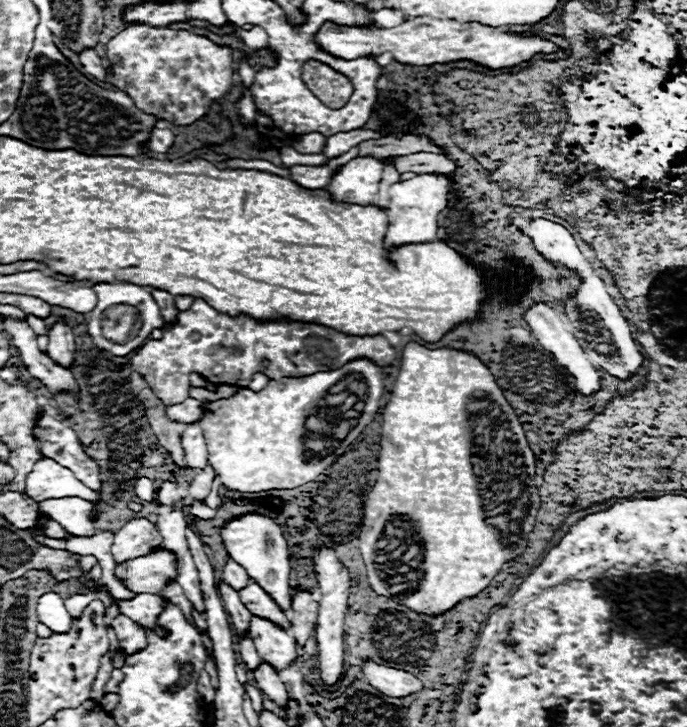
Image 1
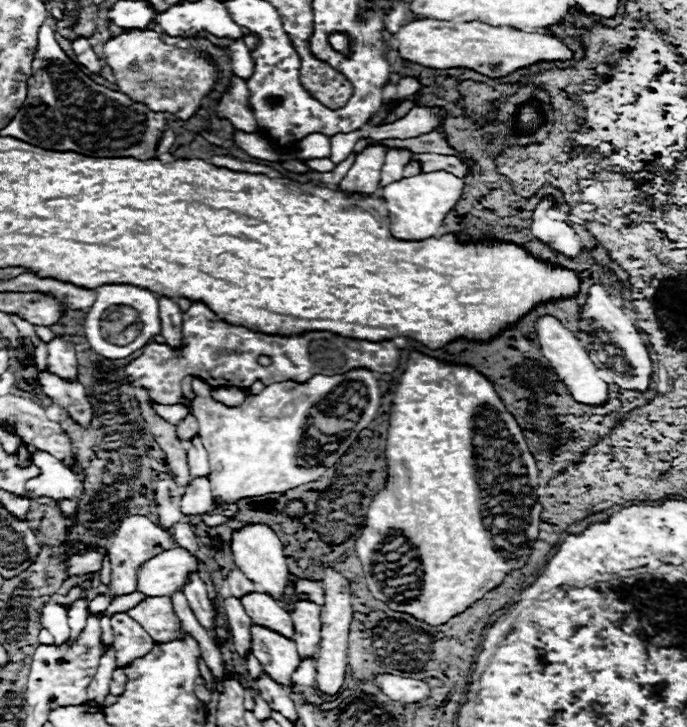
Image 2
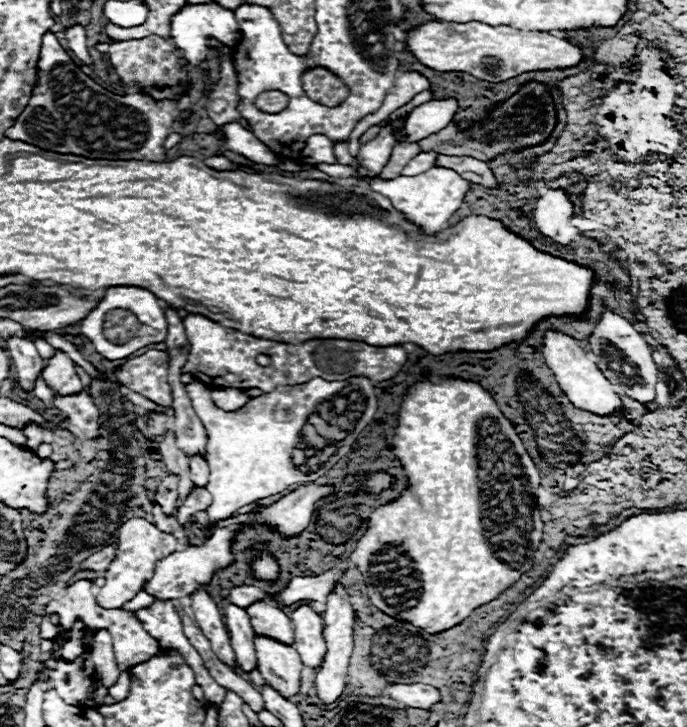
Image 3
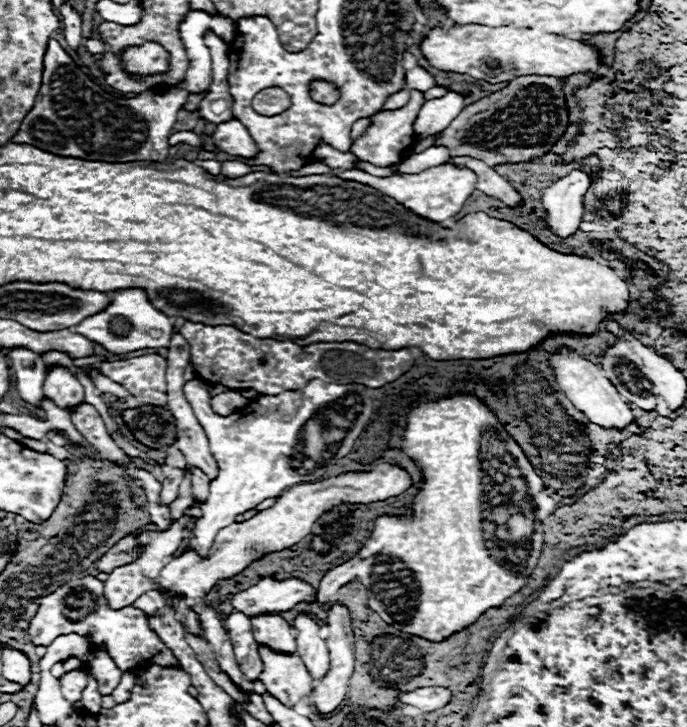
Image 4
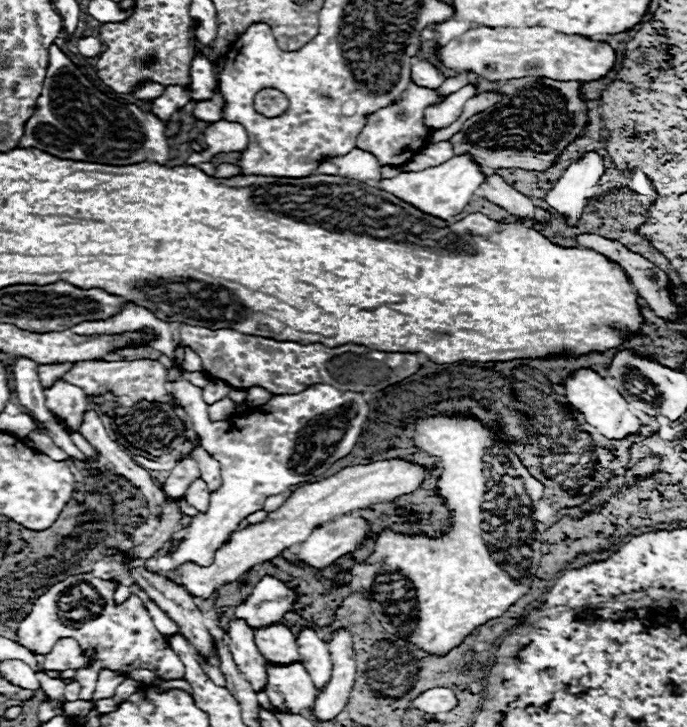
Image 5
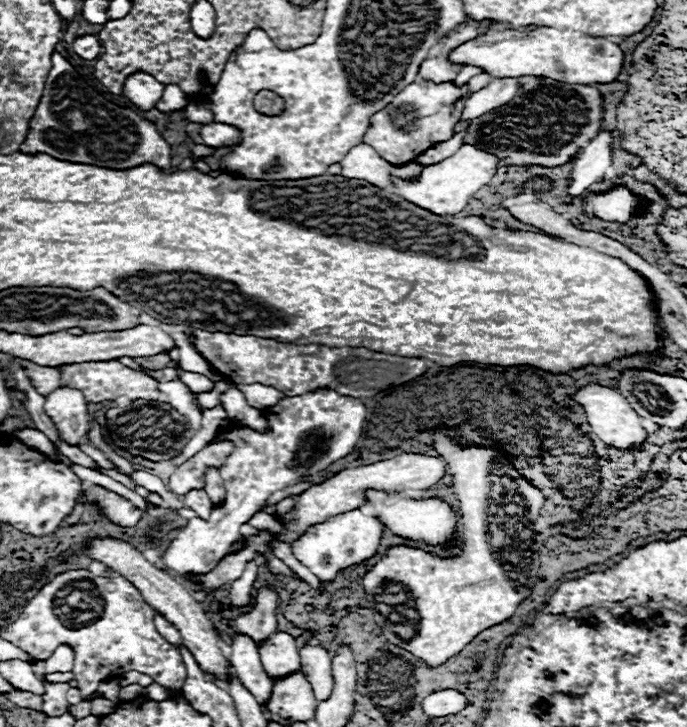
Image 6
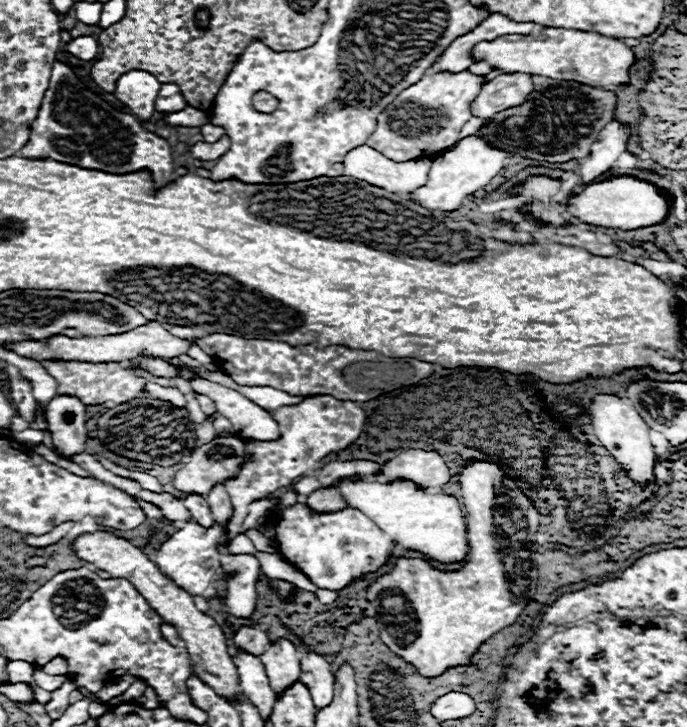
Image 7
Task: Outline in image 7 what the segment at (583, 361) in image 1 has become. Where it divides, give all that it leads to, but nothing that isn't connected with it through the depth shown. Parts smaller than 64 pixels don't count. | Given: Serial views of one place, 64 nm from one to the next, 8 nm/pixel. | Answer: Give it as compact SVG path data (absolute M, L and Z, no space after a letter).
M600 394L592 400L588 416L592 420L592 428L594 428L594 434L598 436L600 444L616 458L618 466L622 466L626 476L630 480L634 480L636 484L642 484L642 486L652 484L654 482L656 454L654 454L654 446L650 442L648 426L642 420L642 416L636 412L632 402L626 400L626 398Z

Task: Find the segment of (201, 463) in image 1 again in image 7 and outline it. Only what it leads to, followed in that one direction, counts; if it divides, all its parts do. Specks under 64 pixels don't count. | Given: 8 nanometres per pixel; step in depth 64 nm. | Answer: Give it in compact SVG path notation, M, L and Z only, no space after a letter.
M192 494L184 500L184 506L188 508L188 512L192 514L192 518L204 526L204 528L210 528L214 524L214 518L210 514L210 508L208 508L208 502L200 496L200 494Z

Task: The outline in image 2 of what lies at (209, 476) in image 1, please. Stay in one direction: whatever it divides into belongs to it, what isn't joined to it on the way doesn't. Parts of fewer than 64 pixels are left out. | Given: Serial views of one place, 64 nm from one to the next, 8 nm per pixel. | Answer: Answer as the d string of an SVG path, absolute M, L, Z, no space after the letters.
M207 477L196 478L190 482L180 507L185 515L204 514L212 508L212 492Z

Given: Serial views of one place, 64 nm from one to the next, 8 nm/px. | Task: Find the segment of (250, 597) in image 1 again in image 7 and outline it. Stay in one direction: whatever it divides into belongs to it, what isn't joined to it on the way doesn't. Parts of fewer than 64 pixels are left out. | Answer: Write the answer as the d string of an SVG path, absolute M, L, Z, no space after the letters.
M276 640L270 648L260 656L260 662L266 668L270 686L274 694L280 696L288 686L298 682L300 676L300 660L296 648L288 640Z

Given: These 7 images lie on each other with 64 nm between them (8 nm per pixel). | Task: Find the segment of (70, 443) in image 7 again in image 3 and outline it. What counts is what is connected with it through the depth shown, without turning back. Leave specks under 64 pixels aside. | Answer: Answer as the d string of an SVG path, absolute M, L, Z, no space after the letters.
M56 350L56 356L50 358L42 376L46 386L60 396L78 394L82 390L82 382L74 372L74 362L60 350Z

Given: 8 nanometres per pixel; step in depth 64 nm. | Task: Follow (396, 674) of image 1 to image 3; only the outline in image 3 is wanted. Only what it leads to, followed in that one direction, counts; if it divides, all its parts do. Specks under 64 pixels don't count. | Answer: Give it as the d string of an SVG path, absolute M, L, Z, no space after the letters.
M390 684L386 688L386 694L400 704L408 704L412 708L422 708L422 710L428 710L436 702L440 702L440 692L434 686L426 686L426 684L410 684L410 686Z

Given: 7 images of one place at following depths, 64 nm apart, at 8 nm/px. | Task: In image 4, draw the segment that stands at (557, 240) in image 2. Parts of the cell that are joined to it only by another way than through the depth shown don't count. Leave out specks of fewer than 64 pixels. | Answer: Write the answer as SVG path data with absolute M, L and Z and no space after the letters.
M572 170L568 176L544 190L542 204L548 210L548 224L554 234L566 238L578 230L584 213L584 196L592 186L592 172Z

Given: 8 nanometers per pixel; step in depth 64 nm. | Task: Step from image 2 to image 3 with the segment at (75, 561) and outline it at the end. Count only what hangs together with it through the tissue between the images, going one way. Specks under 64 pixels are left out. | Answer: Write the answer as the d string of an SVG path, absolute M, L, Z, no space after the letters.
M110 544L110 546L106 546L104 550L92 554L92 556L82 564L82 570L86 568L86 570L94 570L94 572L104 574L104 572L110 568L110 562L112 562L114 556L116 556L116 548L118 548L116 544Z

